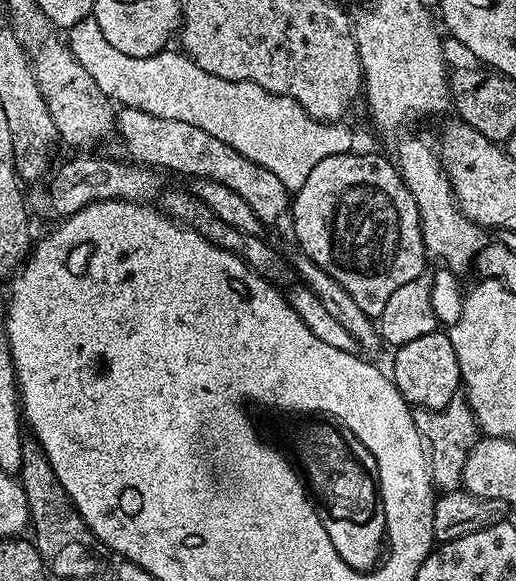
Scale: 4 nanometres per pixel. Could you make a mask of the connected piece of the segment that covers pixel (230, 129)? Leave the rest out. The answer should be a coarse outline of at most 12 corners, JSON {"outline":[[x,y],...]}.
{"outline":[[82,16],[68,45],[100,92],[196,124],[296,192],[355,149],[255,82],[185,53],[124,56]]}

